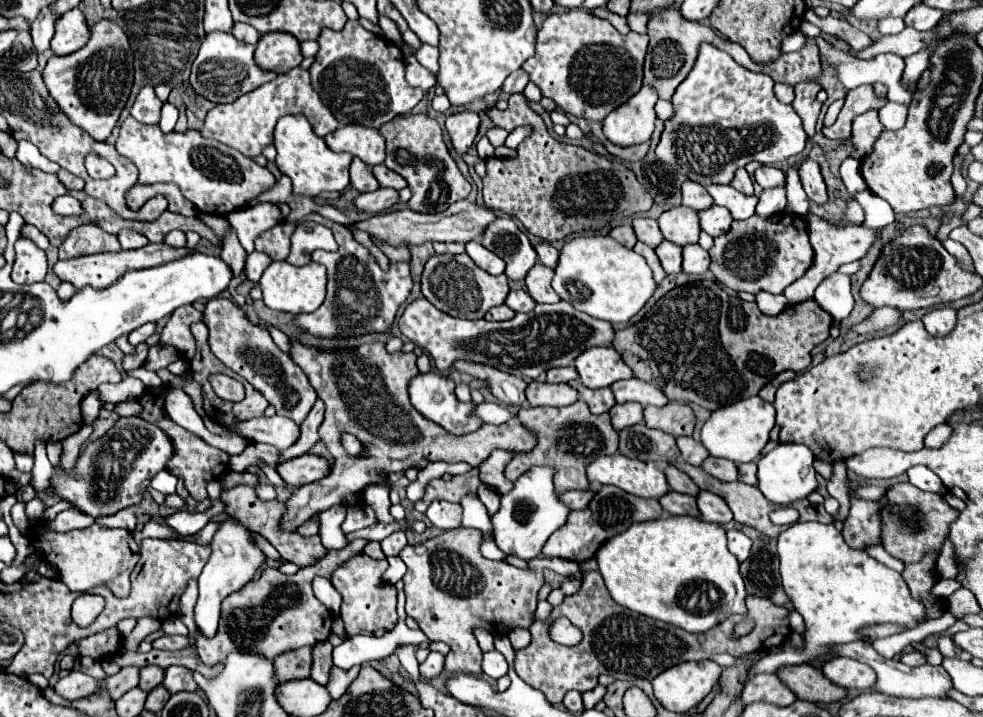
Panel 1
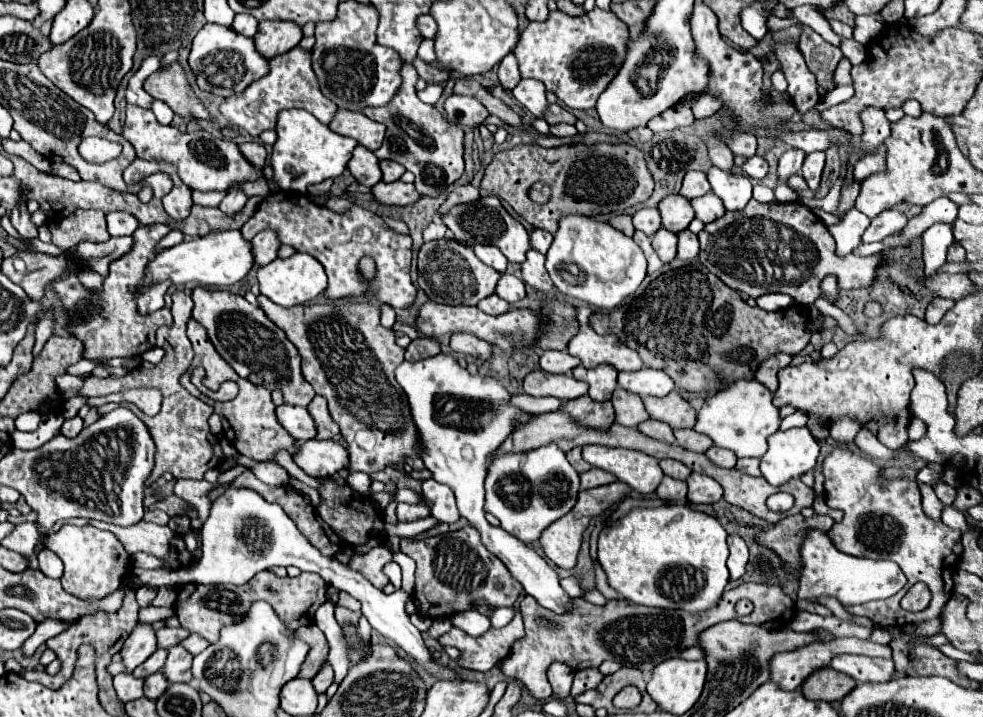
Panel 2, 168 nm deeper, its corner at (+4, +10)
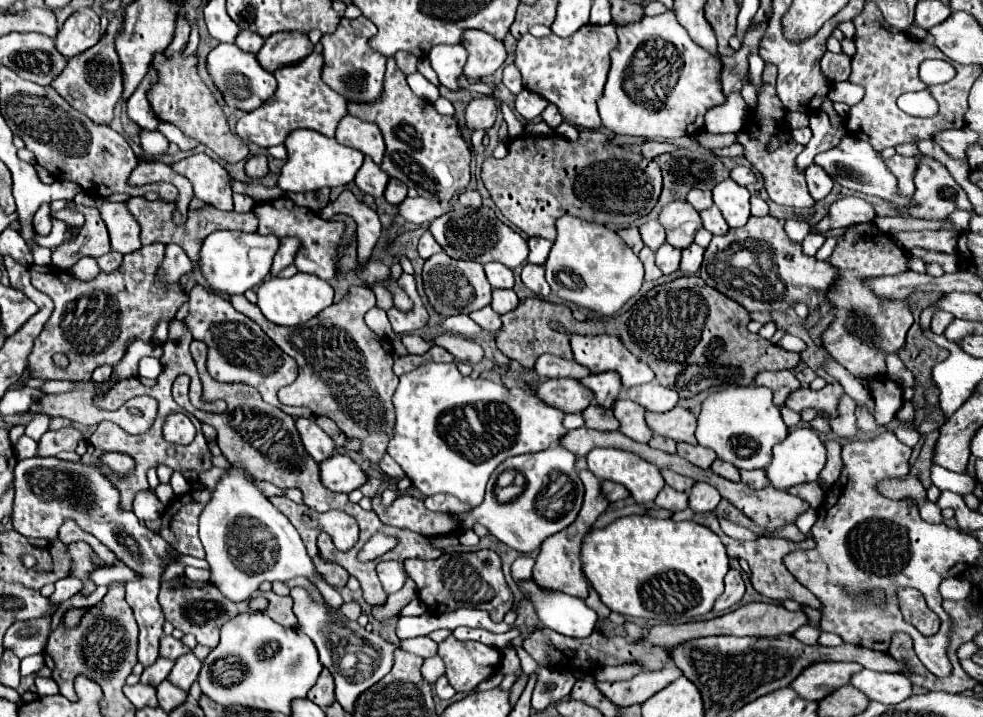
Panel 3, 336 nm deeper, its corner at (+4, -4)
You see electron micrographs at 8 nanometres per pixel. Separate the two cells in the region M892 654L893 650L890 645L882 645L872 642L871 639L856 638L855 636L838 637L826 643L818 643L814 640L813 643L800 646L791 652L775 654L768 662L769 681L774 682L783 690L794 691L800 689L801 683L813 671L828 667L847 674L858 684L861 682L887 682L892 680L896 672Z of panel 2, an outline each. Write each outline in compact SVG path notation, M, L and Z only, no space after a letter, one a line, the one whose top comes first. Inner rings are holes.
M855 636L838 637L826 643L818 643L814 640L813 643L800 646L796 650L791 650L791 652L775 654L771 661L768 662L769 681L774 682L779 688L786 691L800 689L801 683L805 681L809 674L822 667L829 667L829 661L833 656L843 653L892 659L893 650L890 645L882 645L872 642L871 639L856 638Z
M849 653L836 654L829 667L861 682L887 682L892 680L896 667L893 659L876 658Z

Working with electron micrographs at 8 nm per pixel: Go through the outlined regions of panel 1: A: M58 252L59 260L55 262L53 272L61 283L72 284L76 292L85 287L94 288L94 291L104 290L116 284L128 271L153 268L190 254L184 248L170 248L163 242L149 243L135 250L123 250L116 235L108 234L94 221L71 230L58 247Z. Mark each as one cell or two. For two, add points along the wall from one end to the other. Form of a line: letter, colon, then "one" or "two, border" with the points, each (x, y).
A: two, border (121, 249), (77, 255), (59, 260)

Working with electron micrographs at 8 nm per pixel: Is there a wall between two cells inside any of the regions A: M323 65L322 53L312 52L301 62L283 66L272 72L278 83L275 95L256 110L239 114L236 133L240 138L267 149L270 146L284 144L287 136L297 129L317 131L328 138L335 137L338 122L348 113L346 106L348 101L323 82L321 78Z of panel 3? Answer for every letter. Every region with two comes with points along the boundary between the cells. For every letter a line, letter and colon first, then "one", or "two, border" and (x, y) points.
A: one

